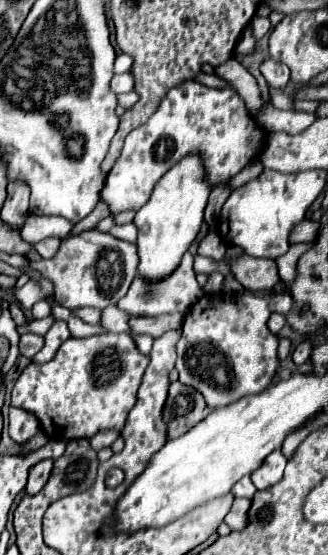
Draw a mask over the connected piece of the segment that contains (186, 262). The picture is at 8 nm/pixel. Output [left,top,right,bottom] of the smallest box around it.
[117,251,203,317]

